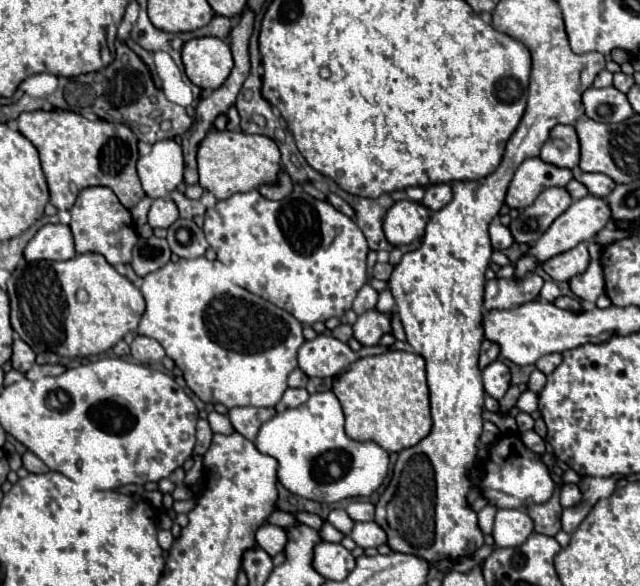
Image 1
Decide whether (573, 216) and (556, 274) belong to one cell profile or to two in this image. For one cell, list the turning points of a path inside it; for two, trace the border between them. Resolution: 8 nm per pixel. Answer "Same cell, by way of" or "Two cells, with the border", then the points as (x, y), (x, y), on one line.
Two cells, with the border (540, 264), (553, 256), (557, 256), (557, 254), (561, 254), (561, 252), (571, 250), (577, 244), (587, 244)

